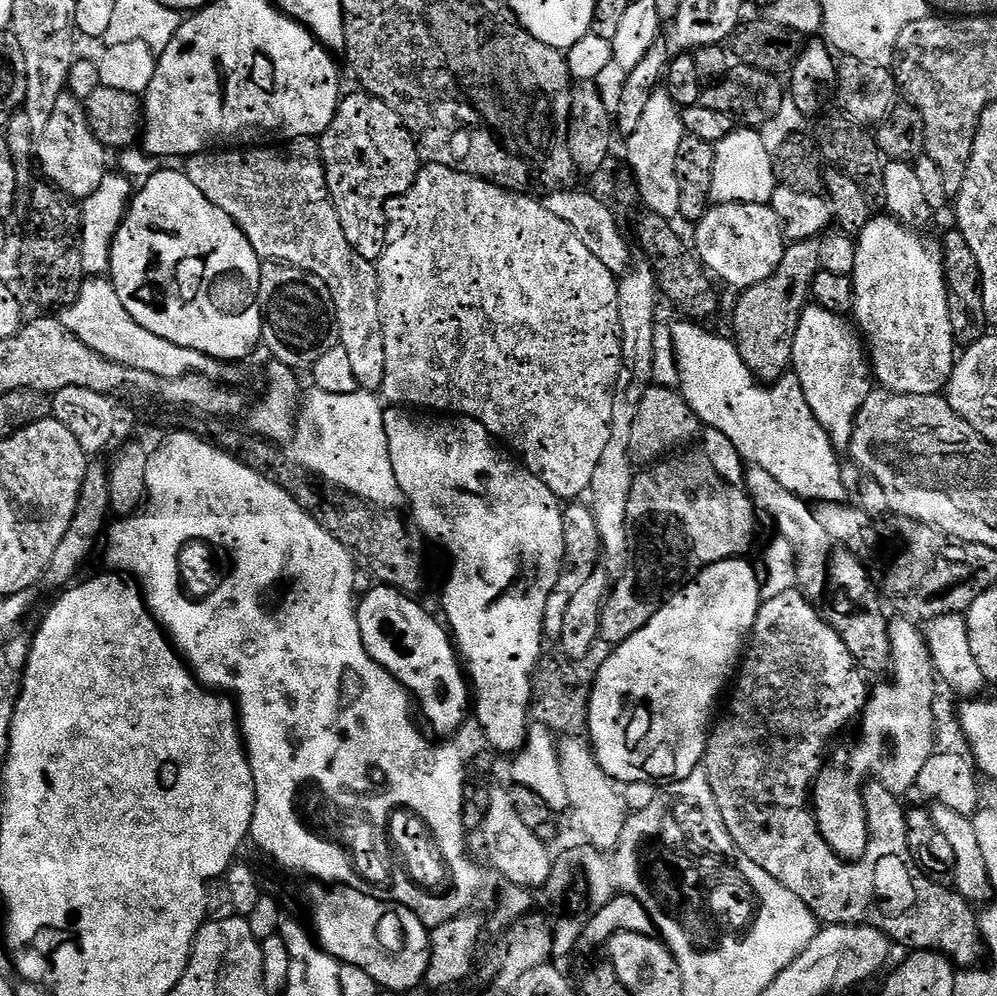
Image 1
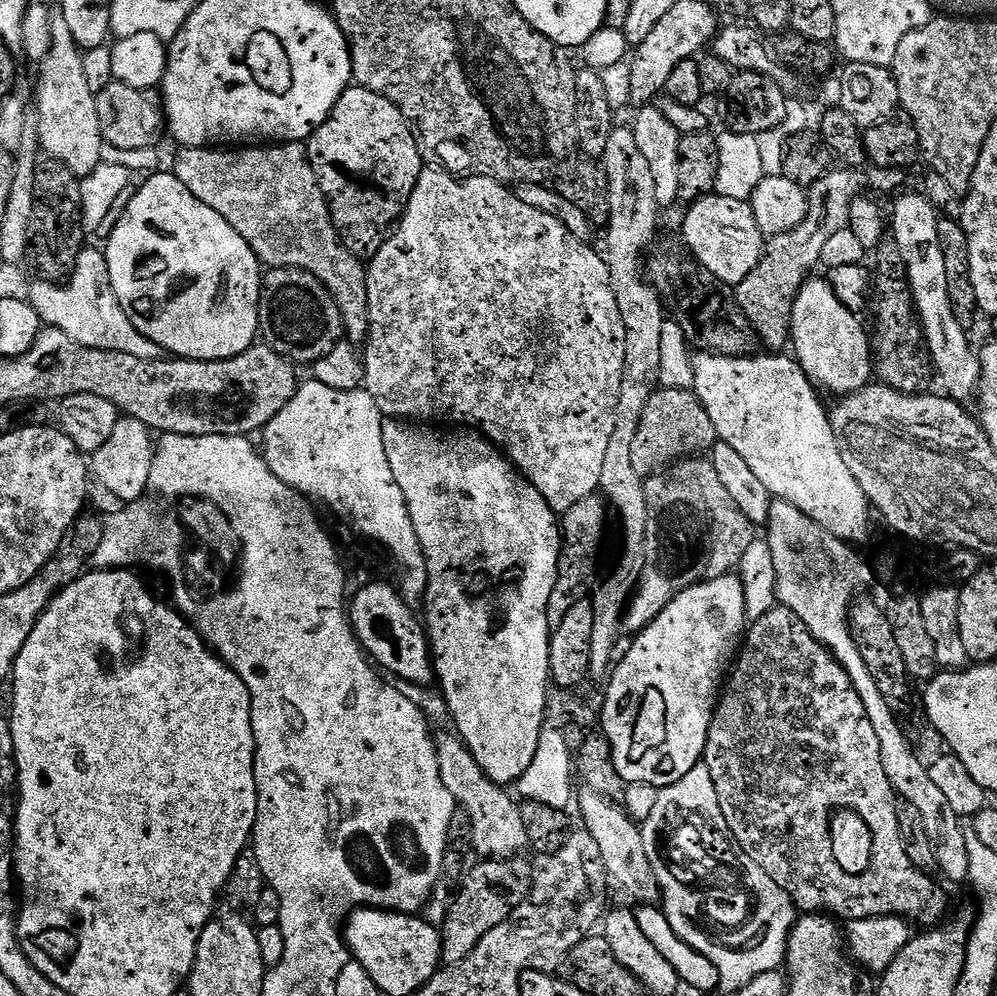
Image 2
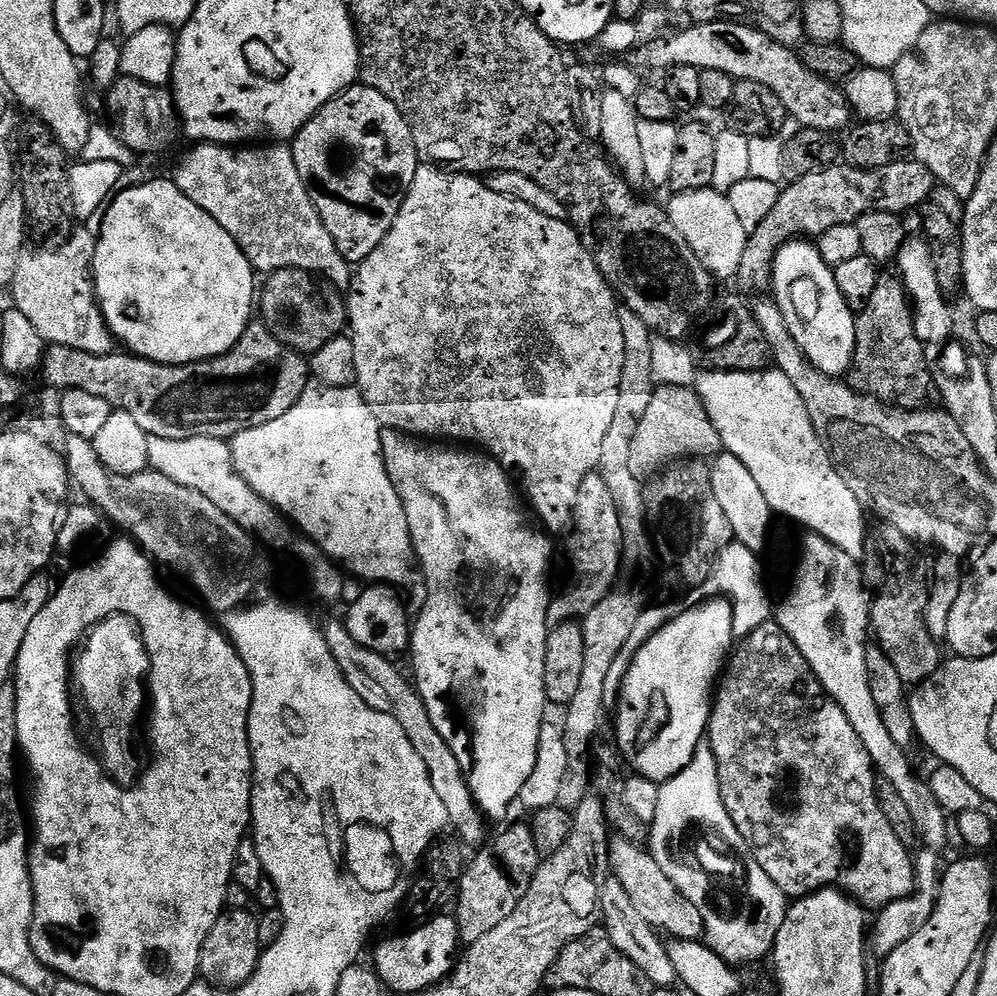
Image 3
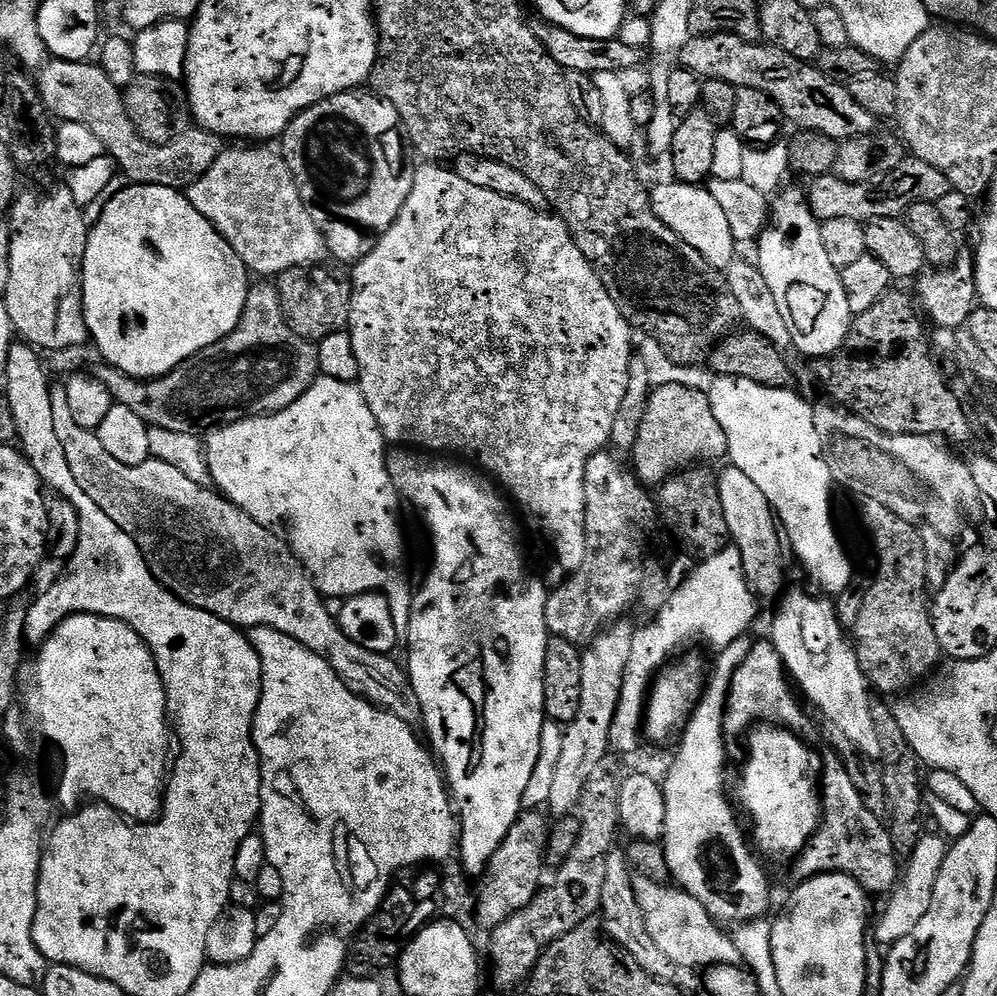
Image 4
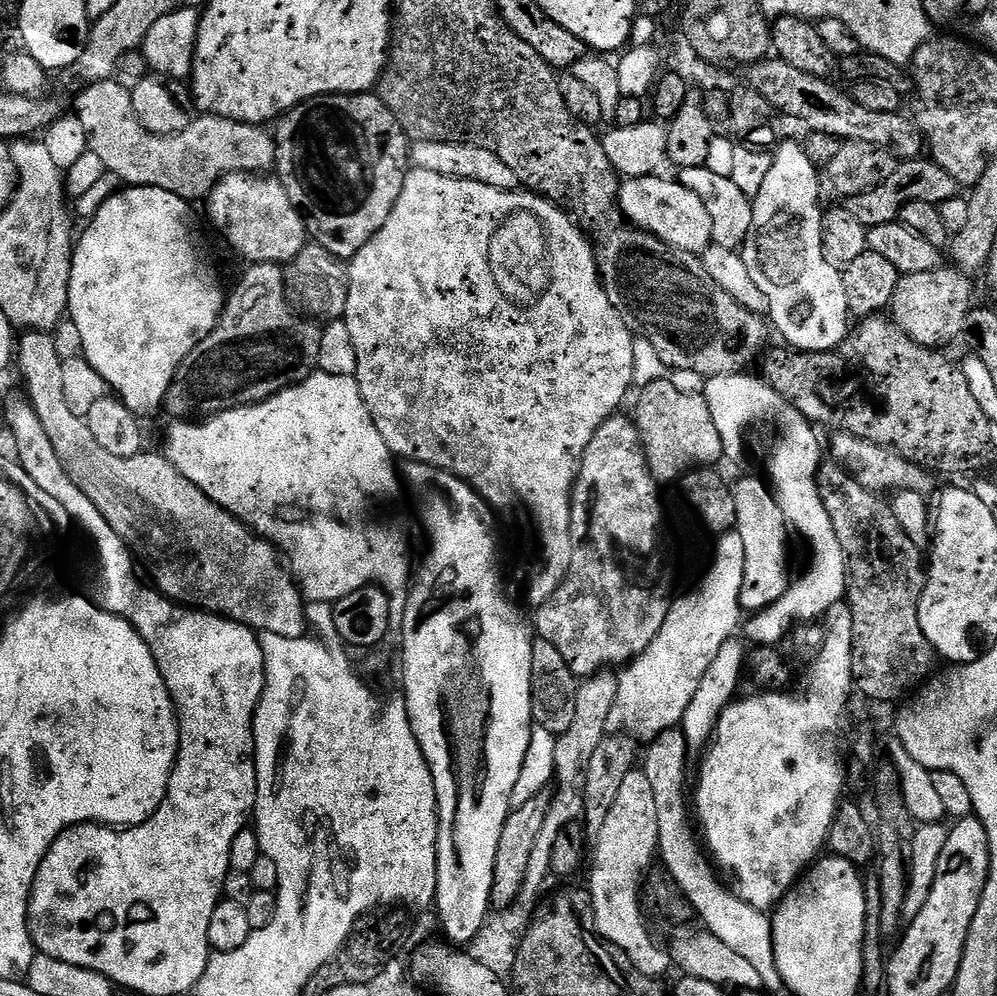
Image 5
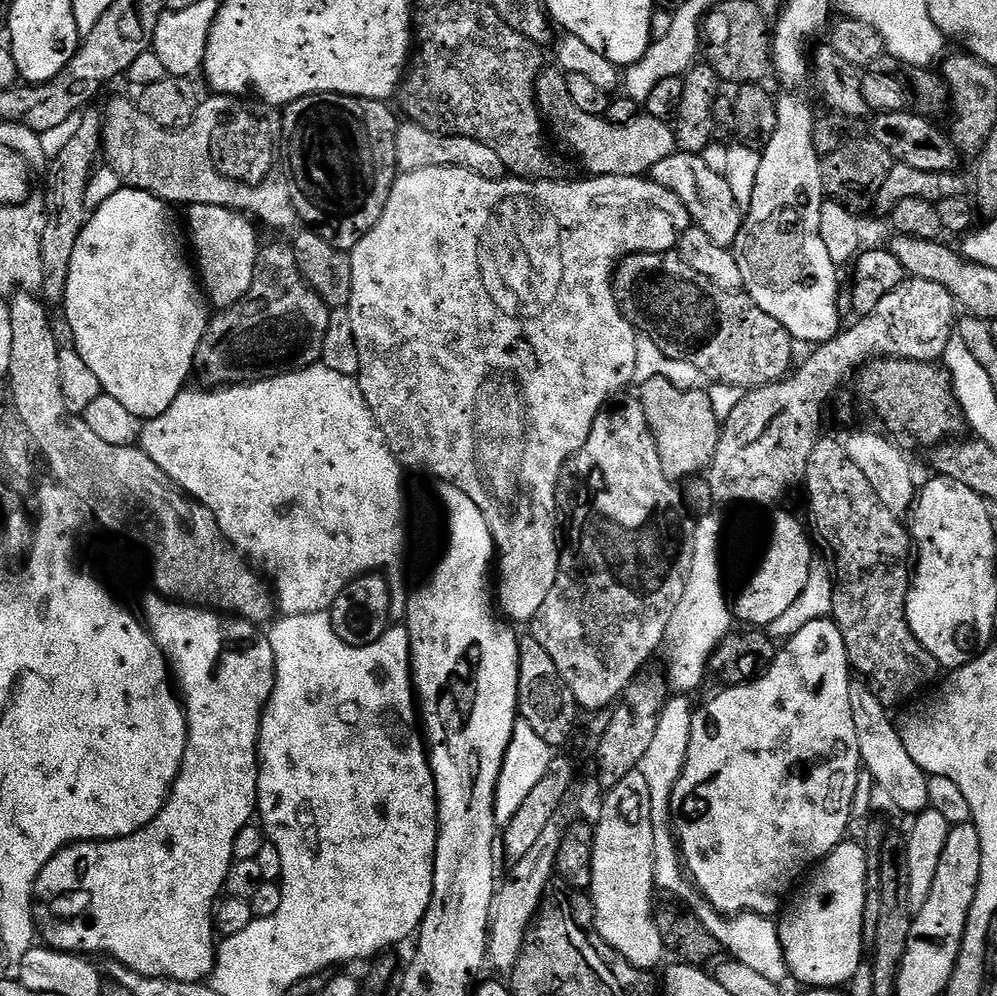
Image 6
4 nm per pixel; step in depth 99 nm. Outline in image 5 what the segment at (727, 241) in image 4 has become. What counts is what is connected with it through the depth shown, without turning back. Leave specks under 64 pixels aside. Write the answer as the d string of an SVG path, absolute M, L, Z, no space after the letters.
M660 174L634 176L621 183L618 207L624 213L624 219L670 246L687 252L703 253L712 243L712 223L710 214L706 214L706 206L702 206L702 200L686 190L679 179L663 180L662 177Z

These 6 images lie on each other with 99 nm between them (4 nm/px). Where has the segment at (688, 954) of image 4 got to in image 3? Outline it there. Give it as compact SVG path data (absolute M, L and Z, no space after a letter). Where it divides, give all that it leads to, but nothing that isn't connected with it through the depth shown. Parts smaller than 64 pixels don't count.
M613 839L608 846L608 867L614 879L622 882L638 914L642 914L642 918L646 918L648 925L657 933L672 940L700 940L703 937L704 919L700 917L700 911L680 893L670 878L666 878L658 862L654 862L651 851L629 840Z

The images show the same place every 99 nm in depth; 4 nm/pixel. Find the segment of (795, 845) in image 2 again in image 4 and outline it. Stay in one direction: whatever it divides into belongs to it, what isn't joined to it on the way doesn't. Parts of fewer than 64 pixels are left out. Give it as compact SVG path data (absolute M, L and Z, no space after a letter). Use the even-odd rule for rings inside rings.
M771 642L753 643L750 654L746 654L742 666L734 670L734 678L730 682L728 707L724 709L724 731L729 737L743 737L753 726L767 722L769 725L786 728L797 734L803 733L808 720L804 717L804 708L800 705L799 699L801 700L801 697L794 691L793 681L776 647ZM835 754L825 755L822 760L822 819L807 848L800 851L791 865L795 879L809 880L823 872L841 872L854 878L869 894L888 894L898 883L896 863L898 857L885 821L866 810L843 760Z

